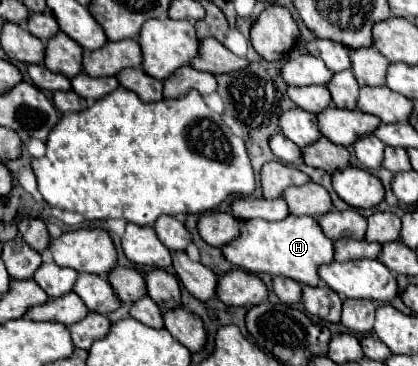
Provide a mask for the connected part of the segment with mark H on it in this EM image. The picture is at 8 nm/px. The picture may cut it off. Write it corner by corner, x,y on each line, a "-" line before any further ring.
286,216
278,222
268,220
244,220
240,222
240,236
222,246
222,254
228,262
248,272
266,272
270,276
286,276
300,284
316,286
318,266
332,262
334,242
328,240
320,224
312,216

